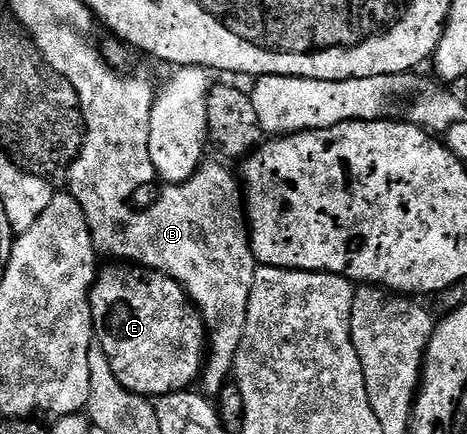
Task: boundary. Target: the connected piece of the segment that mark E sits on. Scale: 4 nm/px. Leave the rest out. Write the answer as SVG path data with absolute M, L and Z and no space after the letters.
M108 265L108 267L99 272L96 282L92 285L92 290L88 292L88 309L90 312L90 322L92 324L92 334L95 342L102 345L102 350L109 359L110 369L113 370L114 377L120 382L126 390L133 391L135 394L147 397L159 397L169 395L175 391L187 391L199 380L202 374L202 368L206 362L206 332L204 330L204 320L201 319L197 308L194 306L188 294L179 283L169 279L161 271L151 271L149 267L139 265Z

